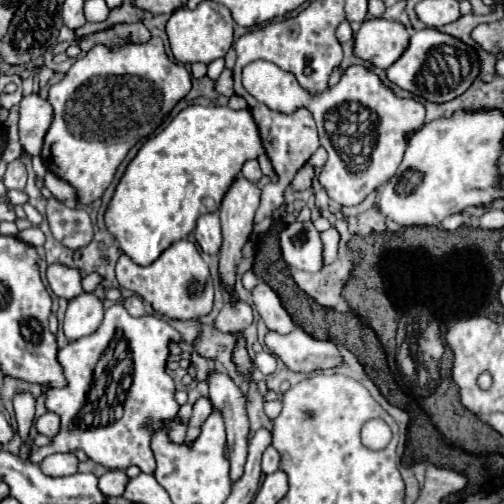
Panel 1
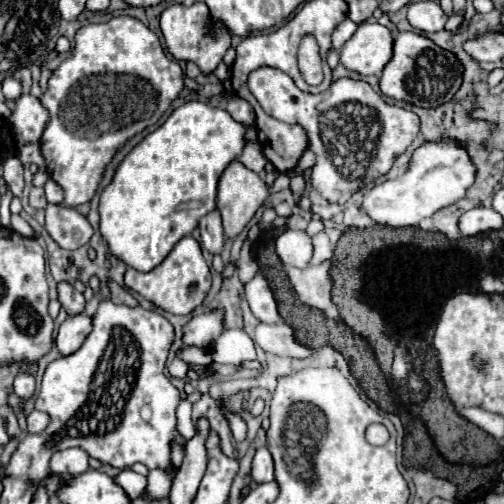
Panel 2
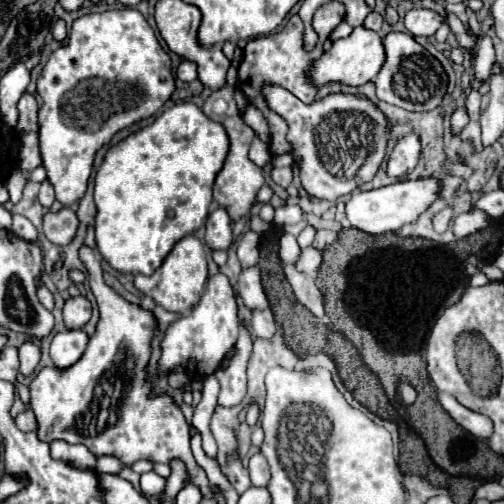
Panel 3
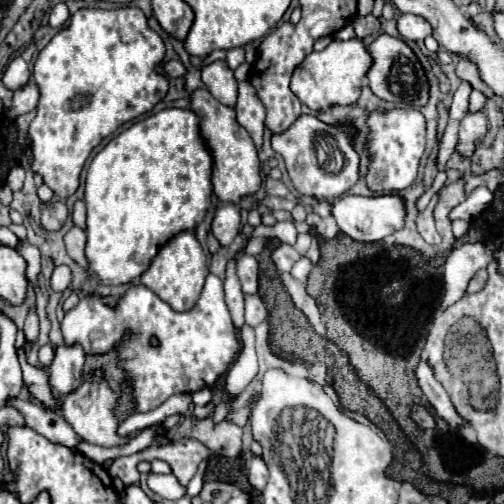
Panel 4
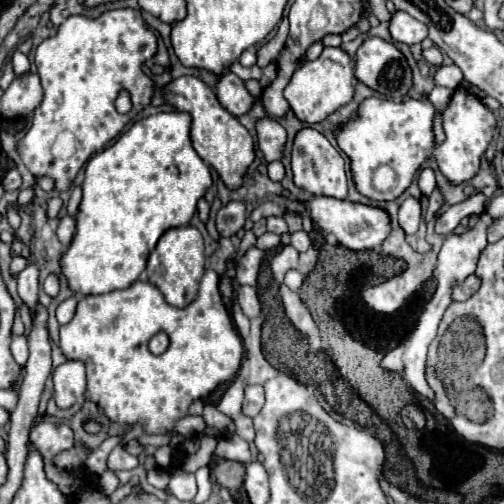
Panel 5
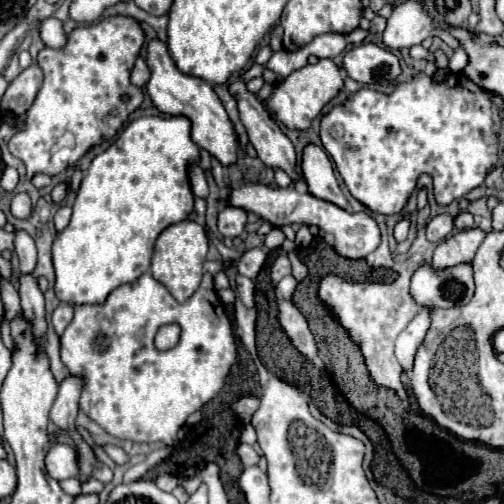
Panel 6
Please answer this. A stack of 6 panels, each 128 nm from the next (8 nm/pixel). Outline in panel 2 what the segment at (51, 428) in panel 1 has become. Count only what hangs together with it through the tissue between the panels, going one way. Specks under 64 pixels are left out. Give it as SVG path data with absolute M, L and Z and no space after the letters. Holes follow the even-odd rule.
M32 410L26 418L26 424L28 424L28 432L42 432L50 422L50 416L46 412L38 412L38 410Z

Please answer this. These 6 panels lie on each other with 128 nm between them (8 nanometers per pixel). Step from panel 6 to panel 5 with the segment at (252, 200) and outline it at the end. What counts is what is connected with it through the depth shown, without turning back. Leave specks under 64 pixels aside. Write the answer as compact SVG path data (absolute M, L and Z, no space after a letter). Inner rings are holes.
M308 198L302 202L304 212L314 220L316 226L320 226L324 232L330 232L336 236L336 240L346 246L348 250L360 252L360 250L374 250L378 248L386 236L390 234L390 218L384 210L364 204L354 204L348 200L336 200L336 198Z

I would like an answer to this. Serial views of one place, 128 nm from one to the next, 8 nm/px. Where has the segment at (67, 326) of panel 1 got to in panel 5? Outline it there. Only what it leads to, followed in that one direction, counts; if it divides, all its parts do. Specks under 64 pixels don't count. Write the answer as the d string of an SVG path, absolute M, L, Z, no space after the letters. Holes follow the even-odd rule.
M68 360L54 370L54 400L56 406L66 410L86 390L86 370L78 360Z

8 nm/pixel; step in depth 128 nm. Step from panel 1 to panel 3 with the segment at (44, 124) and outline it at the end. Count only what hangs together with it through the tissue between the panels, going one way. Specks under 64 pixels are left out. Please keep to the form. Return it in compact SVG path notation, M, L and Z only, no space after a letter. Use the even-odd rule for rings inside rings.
M24 92L20 102L18 102L18 110L20 110L18 128L36 132L38 130L38 104L36 104L36 98L32 94Z

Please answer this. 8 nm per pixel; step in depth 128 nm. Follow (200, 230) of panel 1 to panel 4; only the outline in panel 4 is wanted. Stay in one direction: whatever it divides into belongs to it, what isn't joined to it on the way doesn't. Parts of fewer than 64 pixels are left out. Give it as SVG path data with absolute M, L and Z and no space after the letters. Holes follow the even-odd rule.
M224 204L216 210L212 220L212 234L222 246L228 246L240 232L240 208L236 204Z

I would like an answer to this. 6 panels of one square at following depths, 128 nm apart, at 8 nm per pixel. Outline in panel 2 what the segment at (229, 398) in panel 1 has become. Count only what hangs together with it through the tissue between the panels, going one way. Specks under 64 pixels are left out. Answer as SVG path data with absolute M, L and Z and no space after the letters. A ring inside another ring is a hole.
M240 414L230 416L230 428L232 428L232 434L238 442L246 438L246 422L240 418Z

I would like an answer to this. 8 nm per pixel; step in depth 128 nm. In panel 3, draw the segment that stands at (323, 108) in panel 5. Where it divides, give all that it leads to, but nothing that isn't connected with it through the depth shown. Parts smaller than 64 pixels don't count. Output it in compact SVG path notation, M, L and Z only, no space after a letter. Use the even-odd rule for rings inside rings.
M360 26L360 28L354 28L354 32L348 38L336 40L332 44L332 48L320 56L320 60L316 60L314 64L308 66L308 70L304 74L306 74L308 82L316 88L322 88L330 82L338 82L338 84L346 84L346 86L362 86L376 78L376 74L380 72L380 68L384 64L384 58L386 56L384 56L384 48L382 48L382 34Z

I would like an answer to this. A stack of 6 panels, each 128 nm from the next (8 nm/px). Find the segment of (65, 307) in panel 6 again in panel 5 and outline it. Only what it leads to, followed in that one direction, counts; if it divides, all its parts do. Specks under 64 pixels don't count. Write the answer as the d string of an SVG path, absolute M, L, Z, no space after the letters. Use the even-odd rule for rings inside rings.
M66 298L58 308L56 308L56 320L58 320L58 324L60 326L64 326L64 324L68 324L70 320L72 320L72 316L74 316L74 312L76 312L76 304L78 304L78 298Z

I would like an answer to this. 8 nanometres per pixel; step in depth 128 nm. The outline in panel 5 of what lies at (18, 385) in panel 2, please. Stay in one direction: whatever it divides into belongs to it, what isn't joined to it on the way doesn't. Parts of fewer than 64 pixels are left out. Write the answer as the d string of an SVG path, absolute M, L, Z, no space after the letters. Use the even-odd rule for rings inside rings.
M28 262L28 266L18 274L18 296L30 310L34 310L38 300L38 268L34 262Z

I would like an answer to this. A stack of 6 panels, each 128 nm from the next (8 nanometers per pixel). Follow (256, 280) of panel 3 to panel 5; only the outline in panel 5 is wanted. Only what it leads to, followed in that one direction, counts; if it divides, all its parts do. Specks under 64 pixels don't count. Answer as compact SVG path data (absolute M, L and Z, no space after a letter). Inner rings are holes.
M250 248L238 262L236 268L236 280L238 284L248 284L248 286L256 286L256 276L258 276L258 268L262 262L264 252L258 248Z

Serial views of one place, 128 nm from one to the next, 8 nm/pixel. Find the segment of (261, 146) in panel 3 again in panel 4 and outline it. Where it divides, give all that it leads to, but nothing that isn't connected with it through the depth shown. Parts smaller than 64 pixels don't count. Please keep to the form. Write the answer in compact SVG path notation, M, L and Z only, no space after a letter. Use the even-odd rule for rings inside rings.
M250 80L240 82L238 88L240 96L238 96L238 104L236 104L236 116L238 116L238 124L244 126L252 138L256 148L260 150L262 146L262 132L264 132L264 106L260 102L260 98L256 96L256 90L252 88Z

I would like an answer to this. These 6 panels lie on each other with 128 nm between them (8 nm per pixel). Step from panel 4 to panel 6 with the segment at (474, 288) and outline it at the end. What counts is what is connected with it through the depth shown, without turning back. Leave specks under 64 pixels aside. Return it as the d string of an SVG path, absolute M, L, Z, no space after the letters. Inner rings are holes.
M422 264L410 280L410 296L426 308L452 308L468 304L474 296L472 264L456 264L456 268L436 270L432 264Z

